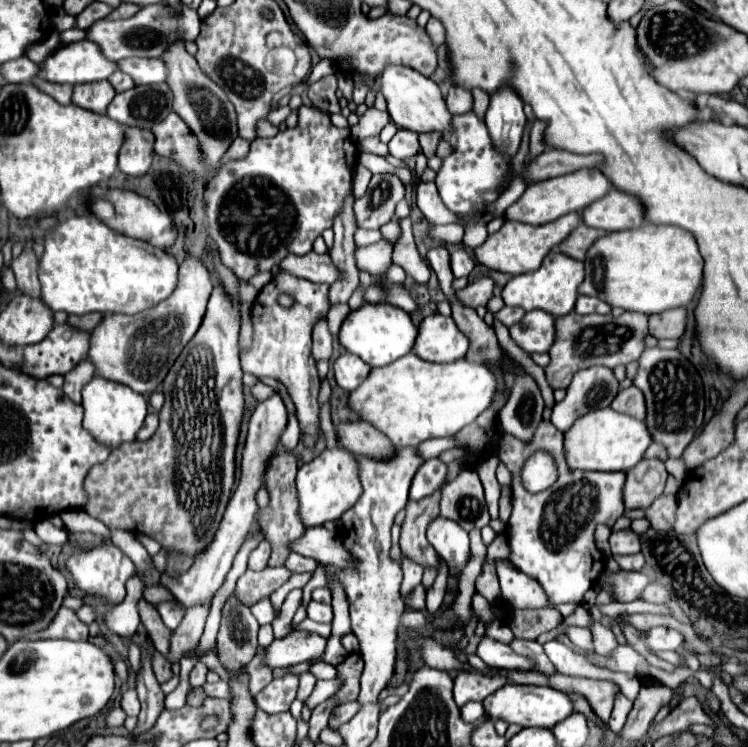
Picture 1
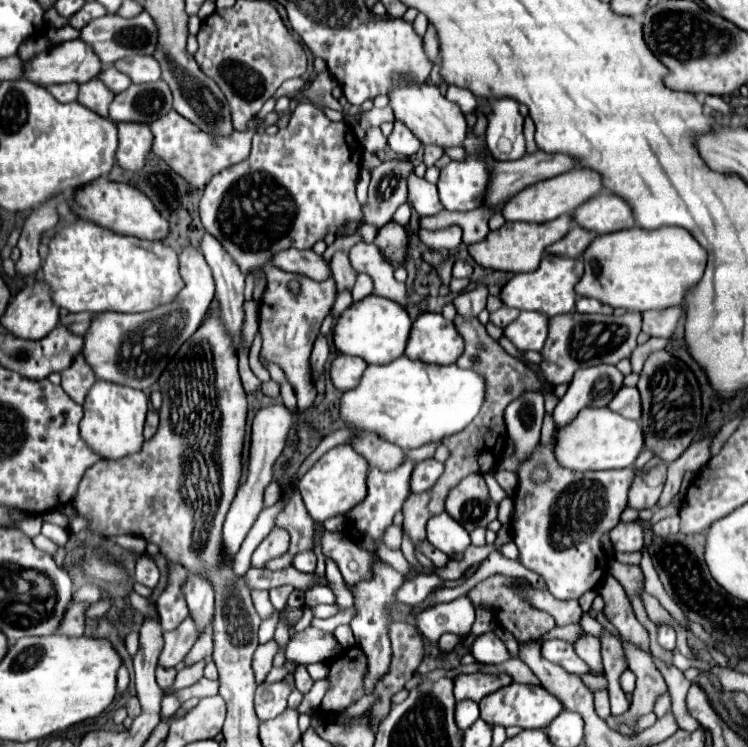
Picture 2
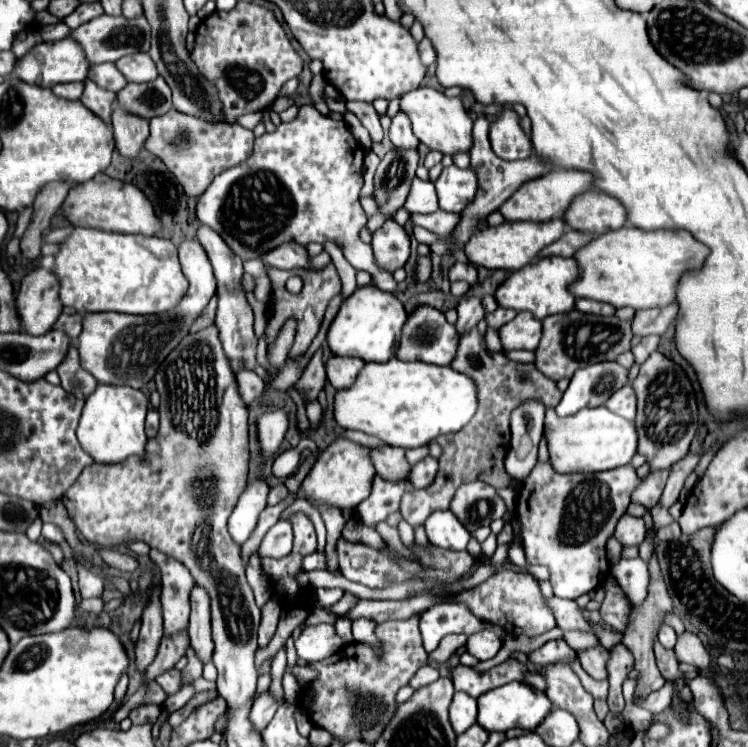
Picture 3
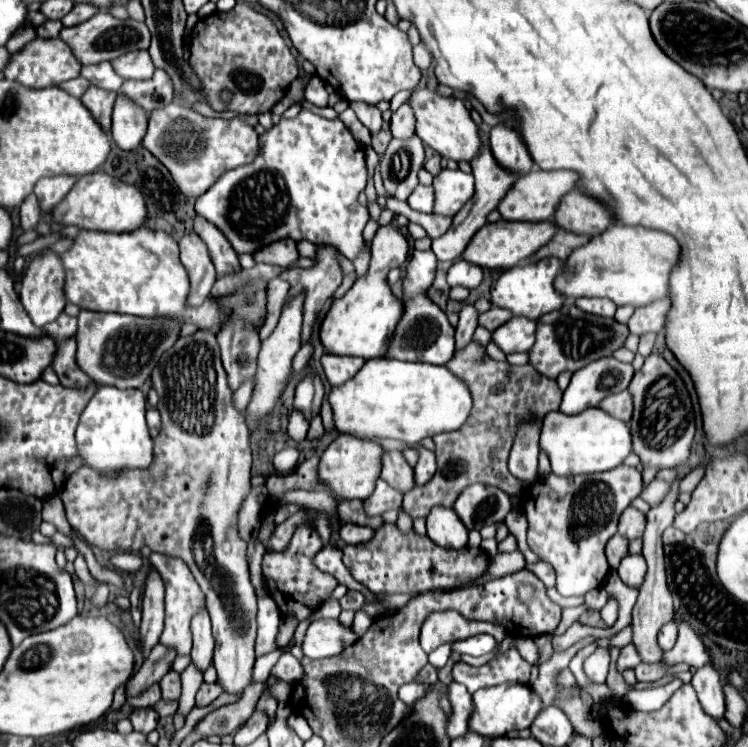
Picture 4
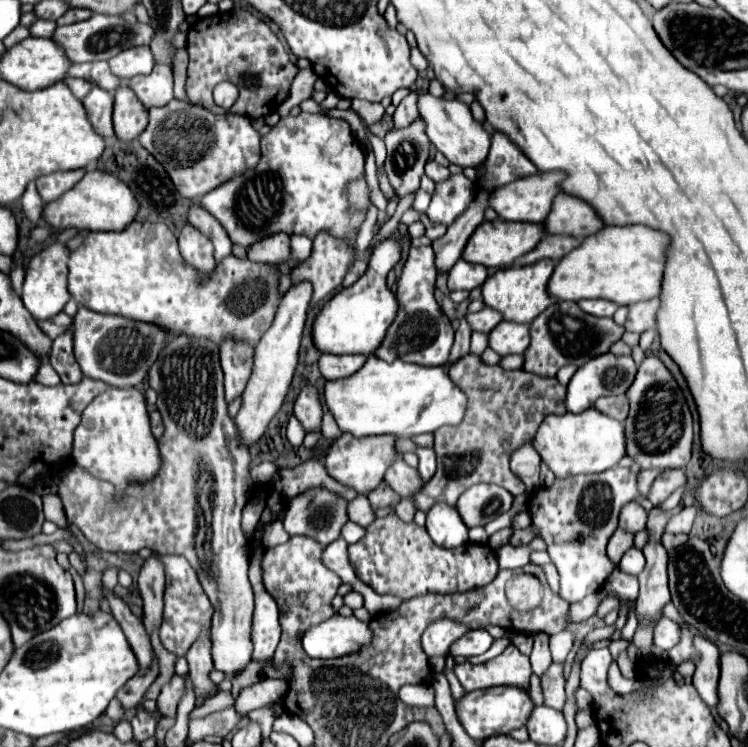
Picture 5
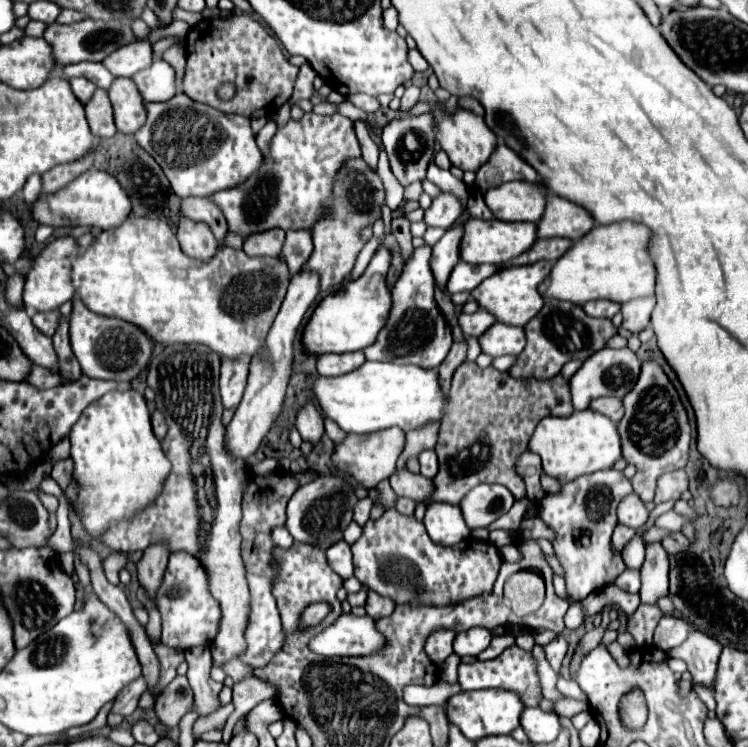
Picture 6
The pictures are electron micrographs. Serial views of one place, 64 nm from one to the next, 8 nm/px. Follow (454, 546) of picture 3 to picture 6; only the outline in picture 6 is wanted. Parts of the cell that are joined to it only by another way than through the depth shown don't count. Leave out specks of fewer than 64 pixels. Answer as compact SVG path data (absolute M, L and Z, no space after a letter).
M446 502L428 504L424 526L434 544L454 546L470 536L470 528L464 524L460 506L452 506Z

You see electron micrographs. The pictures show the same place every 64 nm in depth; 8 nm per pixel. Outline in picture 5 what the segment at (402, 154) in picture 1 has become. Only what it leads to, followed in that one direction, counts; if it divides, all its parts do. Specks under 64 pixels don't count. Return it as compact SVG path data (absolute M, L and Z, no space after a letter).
M410 92L402 102L400 106L396 108L394 112L394 128L408 128L410 122L418 120L418 110L416 110L416 92Z

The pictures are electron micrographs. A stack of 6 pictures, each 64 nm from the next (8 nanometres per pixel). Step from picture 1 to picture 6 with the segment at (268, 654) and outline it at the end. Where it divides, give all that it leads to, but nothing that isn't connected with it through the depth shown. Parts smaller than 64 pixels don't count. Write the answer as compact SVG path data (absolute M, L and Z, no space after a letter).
M342 614L334 624L318 632L314 638L308 640L308 648L314 654L334 658L334 656L364 656L374 650L380 650L384 646L384 636L376 630L376 624L370 616L354 616L354 614Z

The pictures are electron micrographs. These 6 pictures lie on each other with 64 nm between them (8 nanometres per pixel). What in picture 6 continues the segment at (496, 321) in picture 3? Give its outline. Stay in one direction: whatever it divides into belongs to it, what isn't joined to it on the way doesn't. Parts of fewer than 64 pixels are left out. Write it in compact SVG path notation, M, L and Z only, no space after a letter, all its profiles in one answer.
M478 310L474 314L460 314L458 318L464 336L482 336L494 322L496 318L486 310Z

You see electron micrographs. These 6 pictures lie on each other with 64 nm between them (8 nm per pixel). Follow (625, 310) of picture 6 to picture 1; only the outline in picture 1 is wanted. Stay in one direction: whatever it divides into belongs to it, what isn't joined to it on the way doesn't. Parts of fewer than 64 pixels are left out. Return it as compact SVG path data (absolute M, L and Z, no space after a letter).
M674 308L668 312L652 314L650 316L650 334L656 338L682 338L686 330L688 310L686 308Z

